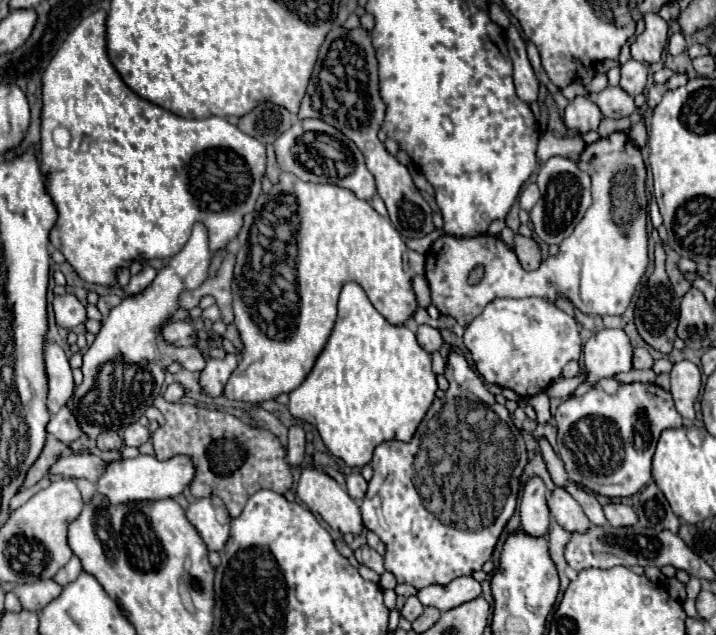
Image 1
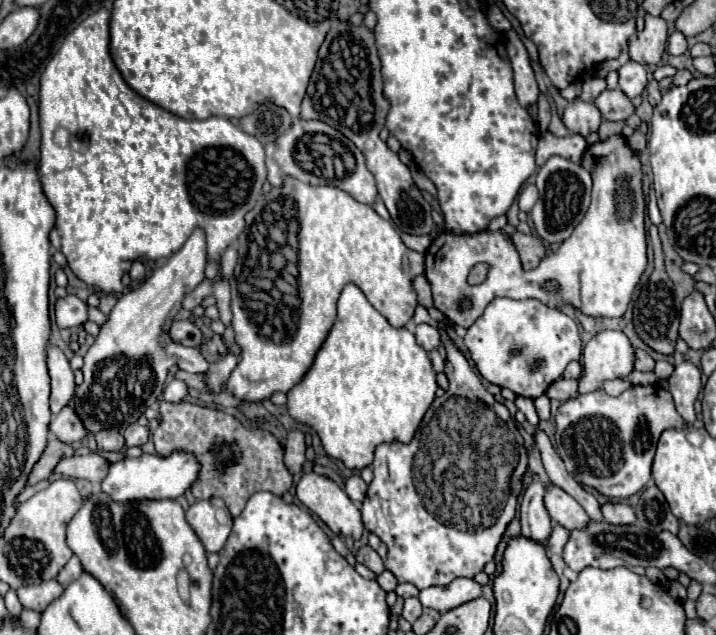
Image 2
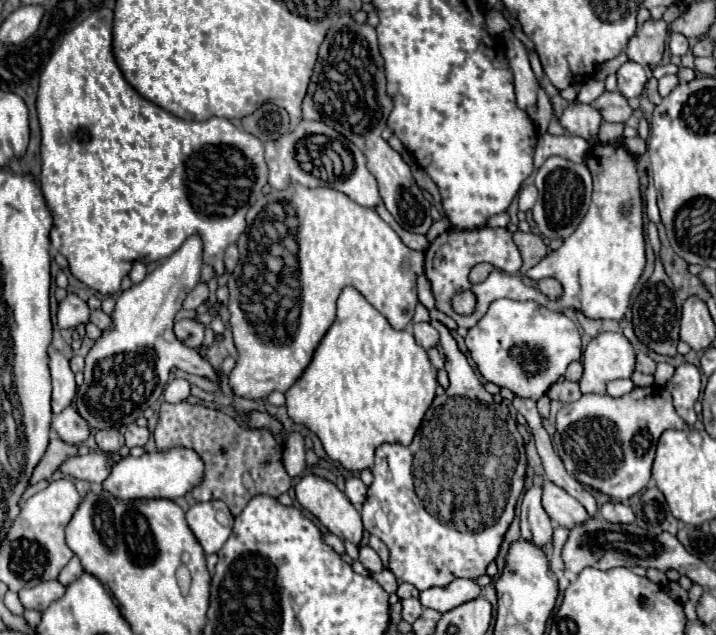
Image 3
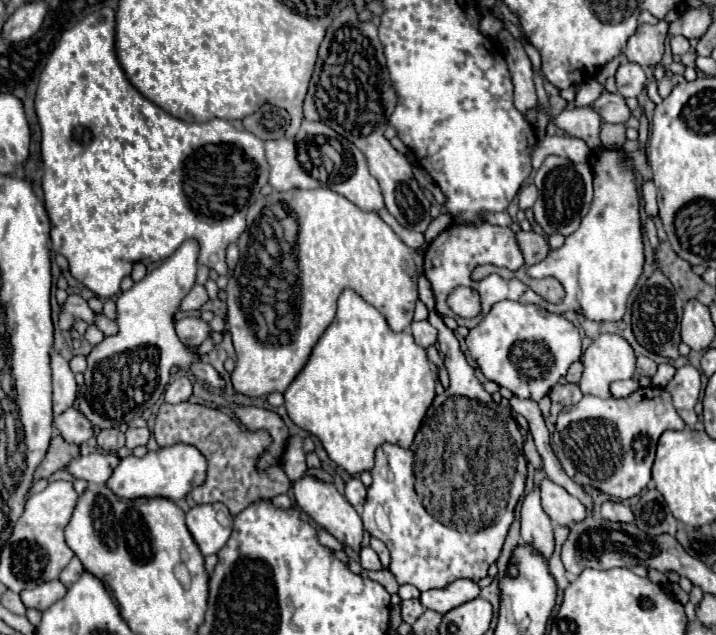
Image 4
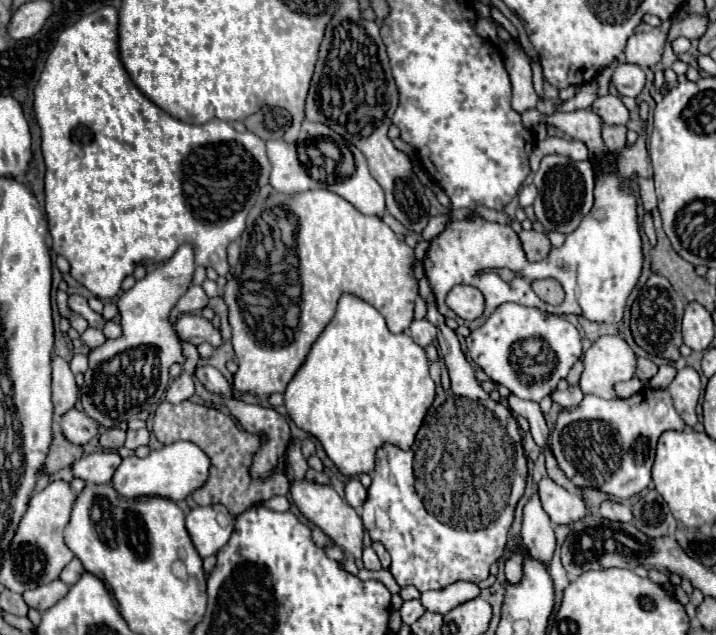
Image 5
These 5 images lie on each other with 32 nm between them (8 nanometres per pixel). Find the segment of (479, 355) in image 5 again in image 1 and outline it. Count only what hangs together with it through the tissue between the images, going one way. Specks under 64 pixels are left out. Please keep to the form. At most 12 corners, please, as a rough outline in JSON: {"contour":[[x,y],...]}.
{"contour":[[538,296],[492,300],[462,342],[488,384],[544,392],[582,352]]}

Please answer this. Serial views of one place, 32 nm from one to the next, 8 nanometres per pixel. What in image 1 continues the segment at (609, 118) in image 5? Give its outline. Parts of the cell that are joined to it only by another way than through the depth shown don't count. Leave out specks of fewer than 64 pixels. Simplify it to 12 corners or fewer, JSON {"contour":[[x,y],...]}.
{"contour":[[606,86],[594,102],[606,118],[630,116],[634,96]]}

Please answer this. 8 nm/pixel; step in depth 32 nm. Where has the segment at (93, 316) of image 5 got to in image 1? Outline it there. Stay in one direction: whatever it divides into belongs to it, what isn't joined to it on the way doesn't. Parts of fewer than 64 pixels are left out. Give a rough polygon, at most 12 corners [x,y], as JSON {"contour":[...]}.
{"contour":[[76,296],[52,300],[56,324],[74,328],[86,322],[86,308]]}

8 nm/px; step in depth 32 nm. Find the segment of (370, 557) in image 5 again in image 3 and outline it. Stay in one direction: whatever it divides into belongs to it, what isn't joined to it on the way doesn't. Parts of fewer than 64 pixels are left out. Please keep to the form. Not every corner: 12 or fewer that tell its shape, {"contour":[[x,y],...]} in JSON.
{"contour":[[370,546],[360,548],[358,560],[370,572],[382,572],[382,560]]}

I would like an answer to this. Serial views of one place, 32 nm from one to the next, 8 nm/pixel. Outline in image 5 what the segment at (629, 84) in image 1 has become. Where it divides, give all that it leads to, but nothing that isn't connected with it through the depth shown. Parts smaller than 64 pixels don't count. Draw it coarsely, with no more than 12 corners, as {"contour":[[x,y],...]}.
{"contour":[[618,64],[612,82],[620,96],[638,96],[646,76],[636,64]]}

